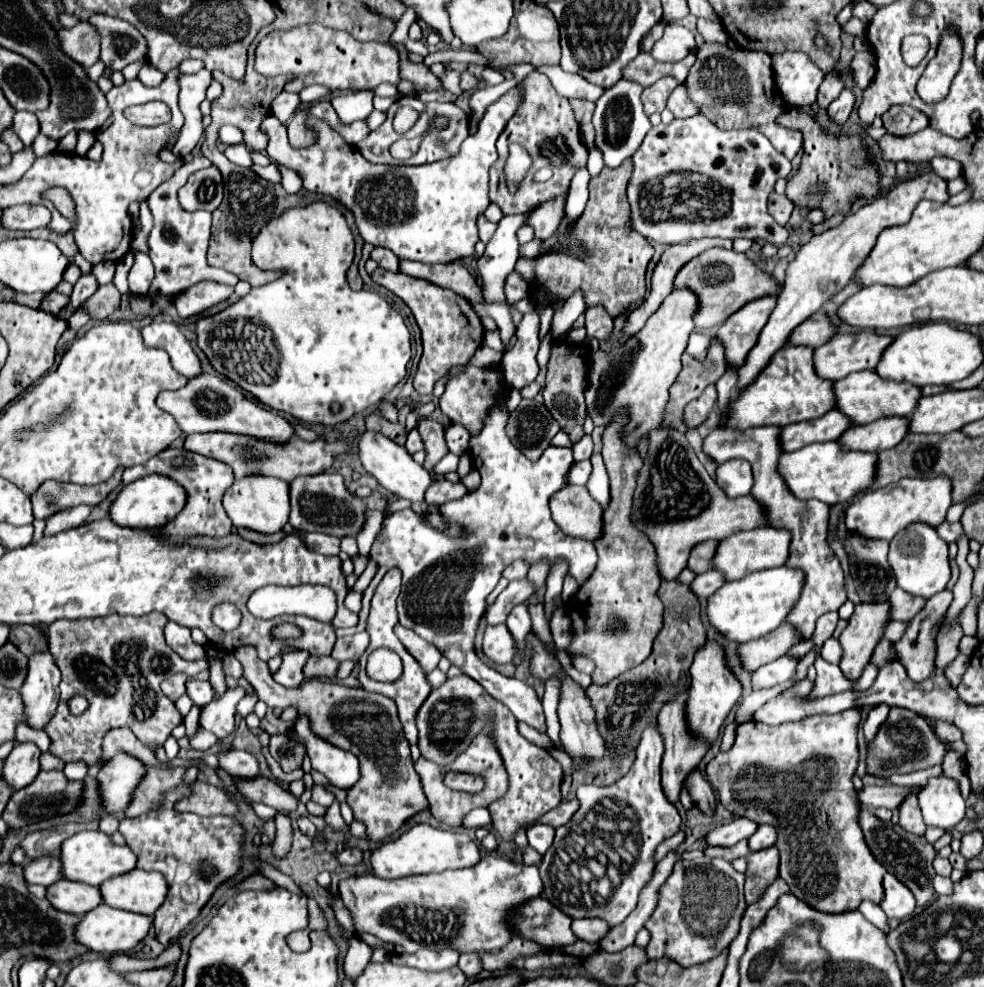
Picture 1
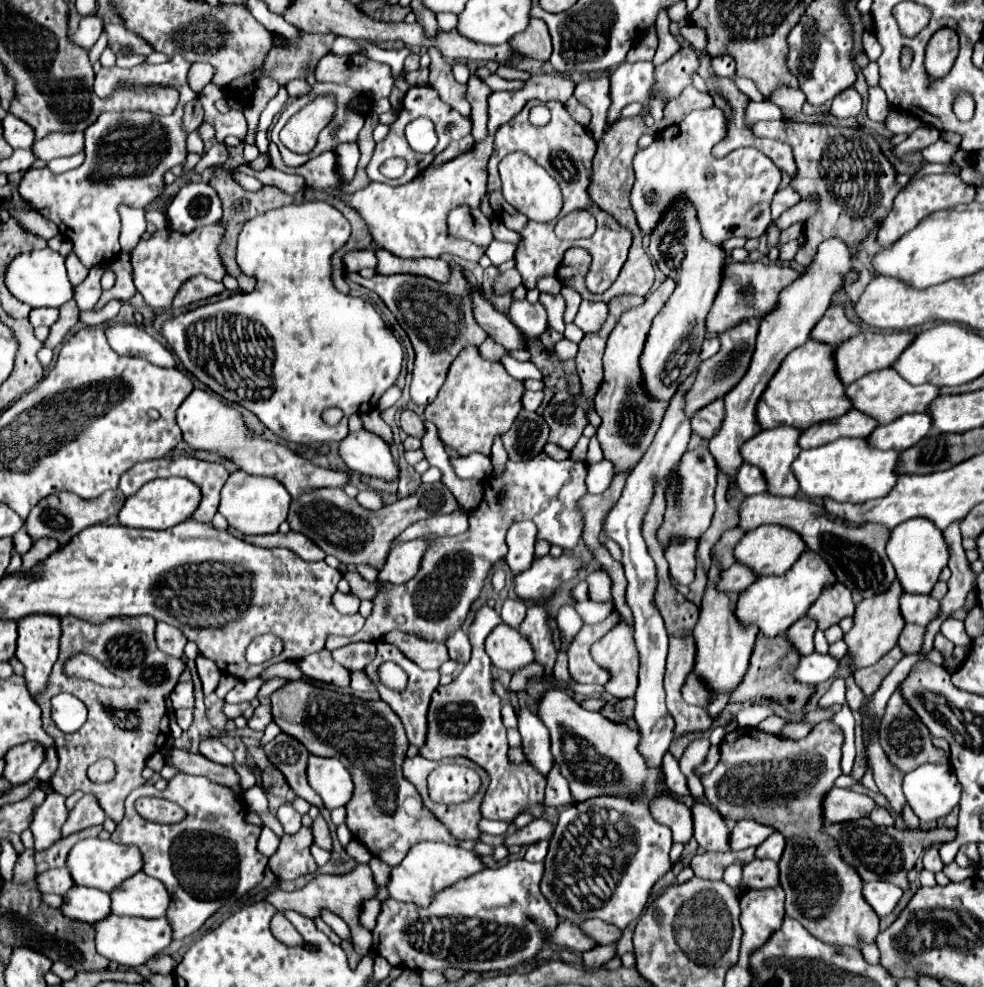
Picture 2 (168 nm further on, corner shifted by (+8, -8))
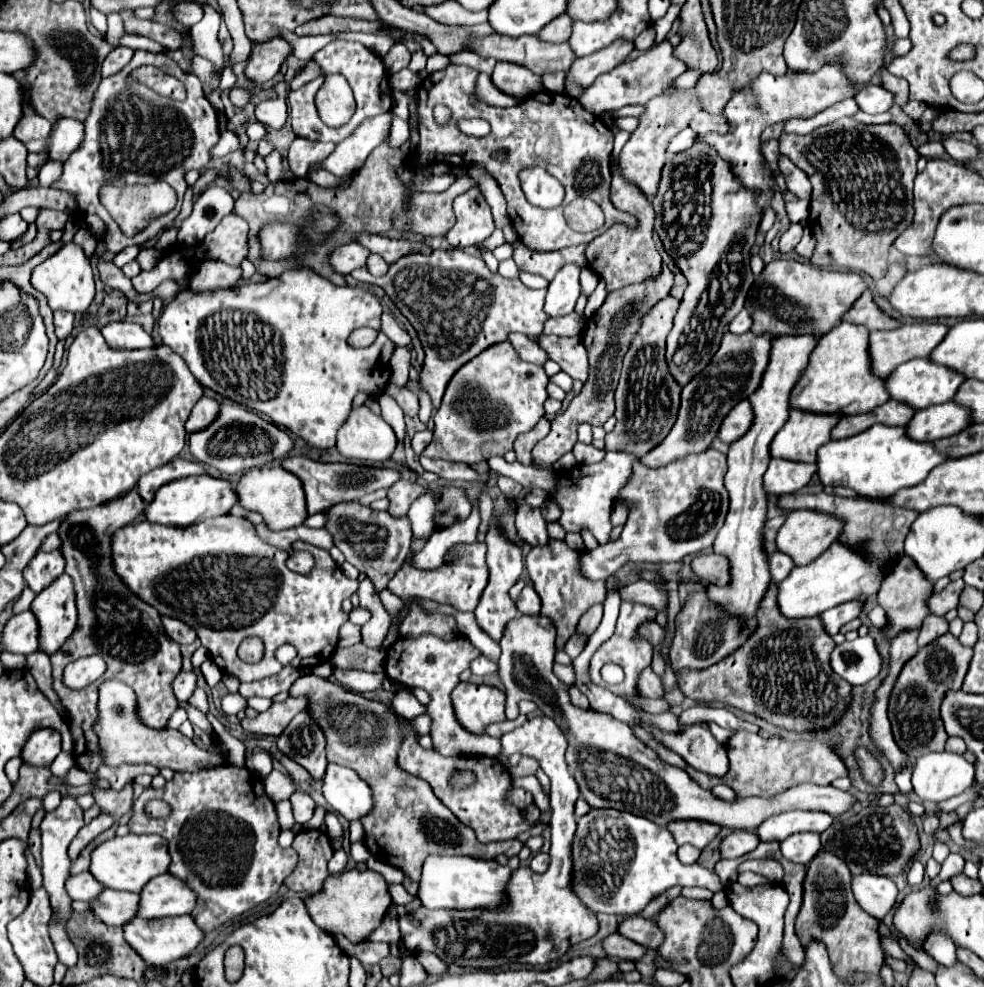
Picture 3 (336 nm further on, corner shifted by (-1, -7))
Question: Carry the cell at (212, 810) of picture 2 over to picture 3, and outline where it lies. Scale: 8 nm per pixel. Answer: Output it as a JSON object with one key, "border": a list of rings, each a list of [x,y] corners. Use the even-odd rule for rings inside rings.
{"border":[[[223,763],[223,765],[201,769],[195,773],[177,771],[173,779],[165,783],[165,787],[145,789],[141,797],[135,799],[133,811],[135,815],[129,821],[131,833],[137,833],[137,835],[155,833],[167,839],[169,853],[171,853],[169,873],[177,875],[179,879],[189,883],[193,891],[197,891],[199,903],[191,915],[197,919],[197,925],[203,931],[213,931],[225,921],[253,909],[259,903],[265,903],[271,895],[279,891],[285,877],[291,875],[293,869],[297,867],[297,853],[293,849],[283,849],[277,843],[281,827],[277,821],[275,803],[265,793],[263,779],[245,767]],[[149,799],[161,799],[169,803],[171,807],[169,817],[157,817],[157,819],[149,817],[145,813],[145,805]]]}

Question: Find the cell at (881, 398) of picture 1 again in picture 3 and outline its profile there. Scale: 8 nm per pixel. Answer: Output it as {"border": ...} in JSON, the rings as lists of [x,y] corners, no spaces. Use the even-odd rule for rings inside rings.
{"border":[[[925,357],[925,359],[911,359],[911,361],[899,365],[897,371],[893,371],[887,377],[887,391],[889,391],[891,399],[905,401],[913,409],[923,409],[923,407],[929,407],[929,405],[935,405],[935,403],[951,401],[965,379],[967,377],[961,375],[959,371],[953,371],[949,367],[943,367],[943,365],[937,365],[929,357]]]}

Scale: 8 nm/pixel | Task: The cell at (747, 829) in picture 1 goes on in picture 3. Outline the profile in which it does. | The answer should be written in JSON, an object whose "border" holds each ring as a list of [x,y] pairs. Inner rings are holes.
{"border":[[[789,811],[789,813],[781,813],[765,819],[765,823],[761,823],[761,827],[757,829],[757,835],[761,841],[765,839],[783,841],[789,835],[801,833],[801,831],[823,833],[833,825],[833,821],[835,819],[823,811]]]}

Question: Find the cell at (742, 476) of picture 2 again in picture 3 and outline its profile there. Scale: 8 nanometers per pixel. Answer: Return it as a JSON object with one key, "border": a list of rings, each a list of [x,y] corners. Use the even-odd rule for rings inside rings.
{"border":[[[771,459],[769,469],[763,477],[765,491],[771,495],[789,495],[805,487],[813,473],[817,471],[817,463],[797,463],[789,459]]]}

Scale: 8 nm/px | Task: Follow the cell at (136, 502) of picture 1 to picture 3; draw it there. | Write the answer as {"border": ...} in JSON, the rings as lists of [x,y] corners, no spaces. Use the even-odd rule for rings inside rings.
{"border":[[[209,475],[185,477],[185,479],[177,479],[173,483],[167,483],[165,487],[161,487],[157,491],[155,499],[147,505],[145,515],[147,515],[147,521],[151,521],[151,523],[189,527],[193,523],[201,523],[211,517],[227,515],[237,501],[239,501],[237,491],[233,489],[233,483],[227,479],[215,479]]]}

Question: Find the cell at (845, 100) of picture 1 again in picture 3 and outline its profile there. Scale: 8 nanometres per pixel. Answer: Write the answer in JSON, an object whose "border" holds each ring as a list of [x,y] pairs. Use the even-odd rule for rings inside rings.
{"border":[[[869,83],[857,93],[855,101],[859,103],[861,111],[877,115],[877,113],[885,113],[893,107],[895,95],[891,91],[887,91],[883,85],[871,85]]]}

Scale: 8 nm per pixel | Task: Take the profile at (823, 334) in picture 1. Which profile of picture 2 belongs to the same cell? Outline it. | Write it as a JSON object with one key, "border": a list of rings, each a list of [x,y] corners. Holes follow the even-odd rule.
{"border":[[[830,306],[826,314],[820,318],[820,322],[812,328],[810,338],[828,346],[838,346],[840,342],[856,336],[858,332],[860,328],[844,316],[842,306]]]}

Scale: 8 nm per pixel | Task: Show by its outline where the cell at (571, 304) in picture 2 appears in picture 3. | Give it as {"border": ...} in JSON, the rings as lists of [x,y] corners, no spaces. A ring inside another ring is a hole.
{"border":[[[585,267],[583,271],[581,271],[581,293],[585,293],[585,295],[591,295],[593,291],[595,291],[595,287],[597,287],[597,283],[599,283],[599,277],[589,269],[589,267]]]}

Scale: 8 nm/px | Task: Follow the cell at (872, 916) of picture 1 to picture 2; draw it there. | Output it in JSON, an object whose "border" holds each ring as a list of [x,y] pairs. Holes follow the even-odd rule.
{"border":[[[860,940],[860,950],[862,950],[862,954],[866,956],[866,960],[868,960],[870,964],[878,964],[880,952],[878,952],[878,946],[876,946],[876,942],[872,942],[872,944],[866,944],[864,940]]]}

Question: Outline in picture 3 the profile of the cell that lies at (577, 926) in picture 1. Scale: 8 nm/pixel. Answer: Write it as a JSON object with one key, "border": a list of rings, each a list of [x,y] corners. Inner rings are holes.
{"border":[[[639,915],[625,919],[625,921],[619,925],[619,933],[621,933],[623,937],[639,943],[639,945],[649,947],[649,949],[657,949],[657,947],[663,943],[663,939],[665,939],[663,931],[657,927],[655,921],[643,919],[643,917],[639,917]]]}

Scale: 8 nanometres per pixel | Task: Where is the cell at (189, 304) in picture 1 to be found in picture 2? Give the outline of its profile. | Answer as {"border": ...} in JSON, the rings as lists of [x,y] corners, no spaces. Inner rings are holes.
{"border":[[[194,276],[192,280],[186,280],[182,284],[182,288],[178,290],[174,302],[172,302],[172,308],[184,308],[188,304],[194,304],[194,302],[200,302],[200,300],[206,300],[206,298],[212,298],[216,294],[222,294],[224,292],[224,284],[220,282],[212,282],[208,280],[206,276]]]}

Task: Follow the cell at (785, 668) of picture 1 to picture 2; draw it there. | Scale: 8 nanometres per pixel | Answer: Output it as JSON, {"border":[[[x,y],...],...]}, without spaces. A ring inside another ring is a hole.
{"border":[[[814,652],[798,660],[796,668],[792,670],[792,678],[794,682],[800,682],[800,684],[818,684],[828,678],[834,678],[838,672],[838,666],[840,664],[832,656]]]}

